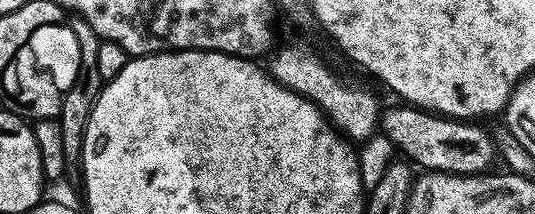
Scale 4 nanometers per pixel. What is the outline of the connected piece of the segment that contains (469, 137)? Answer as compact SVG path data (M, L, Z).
M401 103L395 107L387 106L380 114L380 132L389 138L396 150L405 156L412 164L428 172L457 173L474 176L477 173L486 172L492 165L493 143L490 137L479 127L478 124L460 121L456 118L445 117L442 114L434 114L428 110L416 109Z

